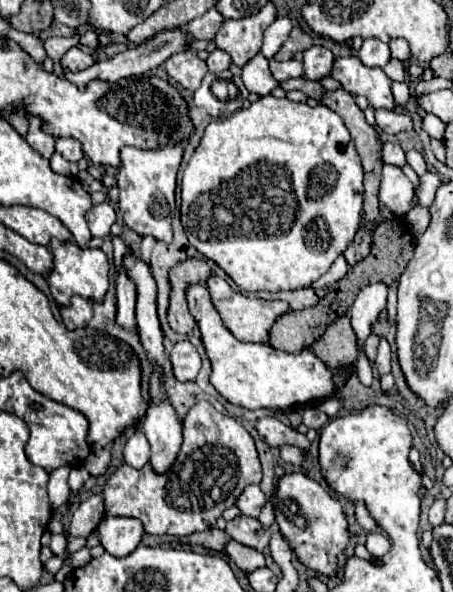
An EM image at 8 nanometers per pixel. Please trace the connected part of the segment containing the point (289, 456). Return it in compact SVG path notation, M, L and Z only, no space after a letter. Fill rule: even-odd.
M281 447L281 459L287 461L287 463L293 463L295 467L301 467L303 459L305 459L305 453L299 449L299 447Z

